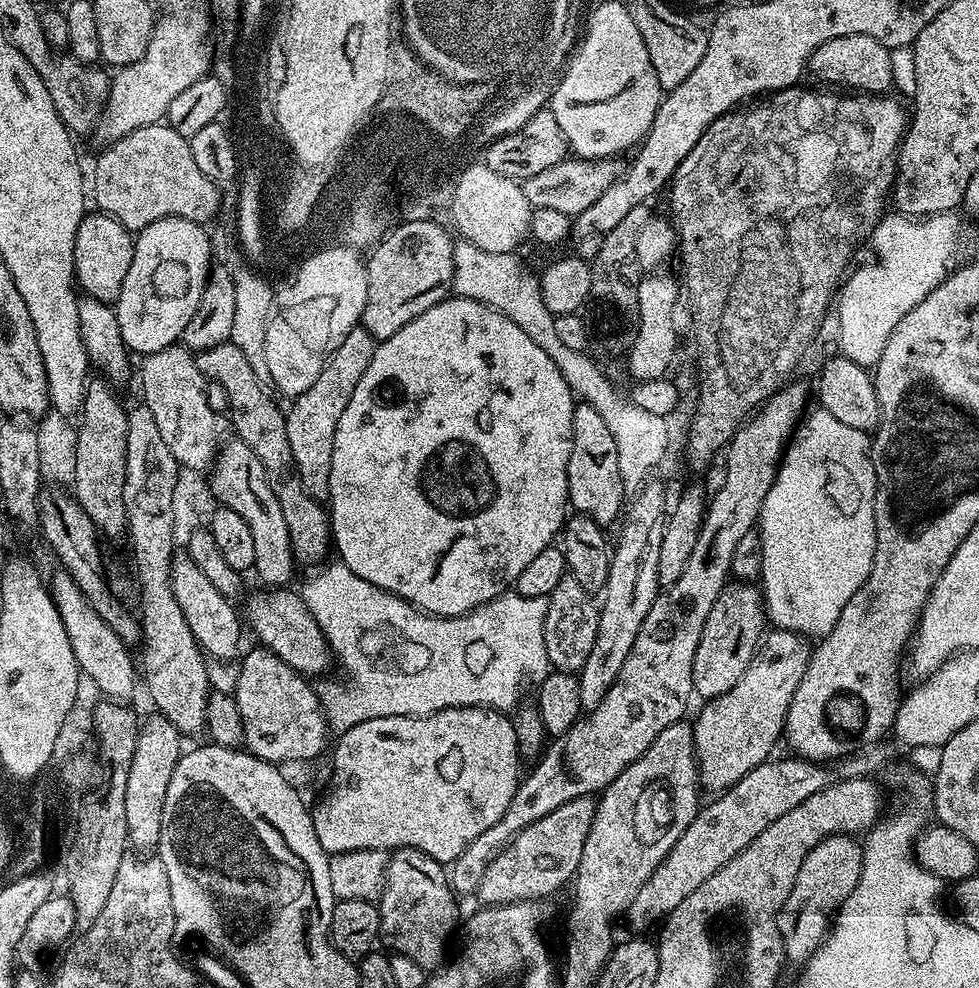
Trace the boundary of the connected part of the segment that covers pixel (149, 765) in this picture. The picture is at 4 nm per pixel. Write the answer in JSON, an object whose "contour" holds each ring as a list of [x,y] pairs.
{"contour":[[[159,714],[141,725],[138,743],[130,764],[130,778],[126,781],[126,830],[128,843],[137,853],[148,854],[159,849],[162,834],[162,806],[166,806],[166,789],[170,786],[170,774],[182,755],[181,733]]]}

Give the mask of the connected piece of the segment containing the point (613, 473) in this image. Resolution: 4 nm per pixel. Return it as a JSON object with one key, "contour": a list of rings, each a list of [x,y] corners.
{"contour":[[[580,402],[572,409],[572,453],[568,459],[568,502],[579,515],[588,516],[602,526],[621,519],[626,508],[626,485],[618,470],[618,446],[594,406]]]}

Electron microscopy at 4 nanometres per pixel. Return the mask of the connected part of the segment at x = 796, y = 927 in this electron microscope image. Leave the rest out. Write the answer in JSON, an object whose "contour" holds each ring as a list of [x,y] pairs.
{"contour":[[[828,836],[806,854],[806,862],[802,862],[798,878],[794,878],[794,890],[790,890],[790,898],[786,898],[776,917],[789,965],[803,965],[820,948],[836,913],[858,886],[863,861],[864,846],[856,836]]]}

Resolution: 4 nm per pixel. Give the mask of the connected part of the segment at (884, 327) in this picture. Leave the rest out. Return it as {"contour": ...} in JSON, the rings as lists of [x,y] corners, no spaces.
{"contour":[[[956,214],[888,219],[881,218],[872,229],[866,241],[872,257],[851,269],[834,308],[834,316],[836,312],[840,319],[839,351],[865,366],[875,366],[880,361],[894,326],[946,279],[960,244],[960,220]]]}

